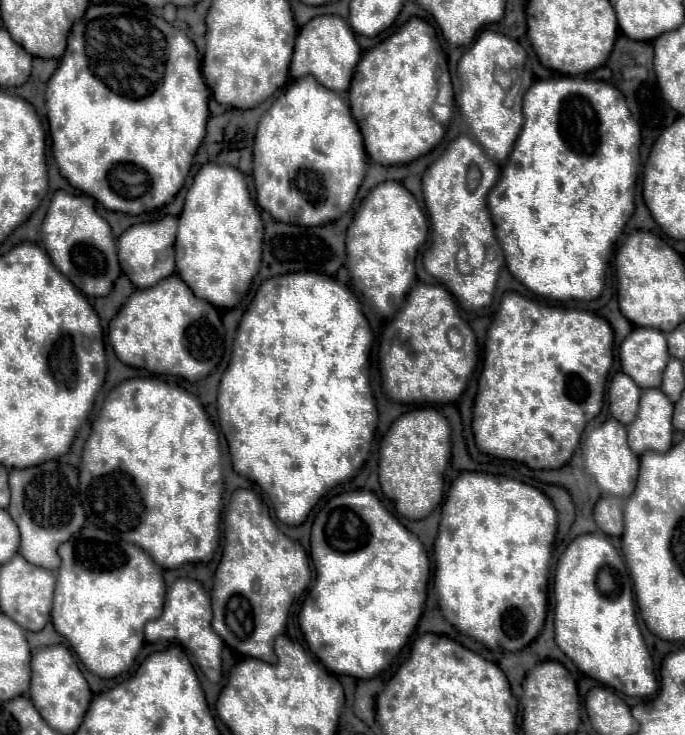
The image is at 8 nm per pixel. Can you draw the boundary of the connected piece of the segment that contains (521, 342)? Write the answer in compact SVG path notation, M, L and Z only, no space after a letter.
M507 292L487 332L485 366L473 406L473 436L479 452L527 464L533 470L561 468L575 452L581 432L603 404L607 372L613 362L613 330L593 312L559 308Z

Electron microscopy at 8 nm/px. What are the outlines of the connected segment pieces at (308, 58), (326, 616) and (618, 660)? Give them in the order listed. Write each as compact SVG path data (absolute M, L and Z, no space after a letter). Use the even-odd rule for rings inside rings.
M317 16L311 22L307 22L297 36L291 60L291 76L301 78L311 74L317 78L319 84L325 84L325 88L333 88L333 92L345 92L349 88L359 58L361 48L349 24L341 16Z
M373 492L341 494L331 504L333 514L313 522L310 557L315 581L299 612L299 626L310 653L321 660L331 674L347 674L359 680L375 678L395 658L414 634L423 613L429 578L429 558L421 540L411 534Z
M583 534L577 536L567 550L561 554L557 568L555 568L554 581L554 630L557 646L565 652L567 658L571 658L577 668L587 674L593 680L599 680L601 684L613 688L619 695L630 697L649 697L656 694L659 688L655 675L653 660L645 640L641 636L637 616L635 616L635 604L633 604L633 586L627 574L627 568L623 564L623 558L615 550L615 546L601 534ZM601 568L607 568L613 576L613 590L601 592L597 584L597 576L601 574Z

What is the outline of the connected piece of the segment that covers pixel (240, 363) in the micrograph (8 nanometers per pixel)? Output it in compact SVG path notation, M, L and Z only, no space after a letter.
M293 272L293 274L283 274L277 278L269 278L265 280L259 290L257 296L253 298L249 310L243 314L239 328L237 328L237 336L233 342L233 356L231 356L231 364L225 370L221 384L219 384L219 396L217 396L217 412L219 412L219 426L221 432L227 438L229 444L229 454L231 454L231 462L233 462L233 470L249 480L253 480L269 498L269 502L275 508L275 516L287 524L287 526L301 526L311 508L317 504L317 500L331 490L333 486L349 480L355 476L355 472L359 470L359 466L367 460L369 450L371 450L371 440L377 428L377 406L372 394L369 382L368 370L368 352L373 343L371 328L361 312L361 304L355 298L355 294L341 286L337 280L325 276L325 274L315 274L315 272Z

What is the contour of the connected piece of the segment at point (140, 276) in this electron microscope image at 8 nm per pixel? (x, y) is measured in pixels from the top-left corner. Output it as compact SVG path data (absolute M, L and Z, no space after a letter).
M165 216L157 222L145 222L131 226L117 242L119 248L119 260L123 266L123 272L131 278L131 282L137 288L149 288L163 280L165 276L171 276L175 270L175 234L177 234L177 216Z

